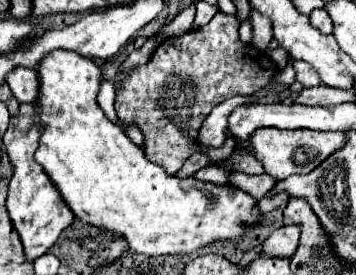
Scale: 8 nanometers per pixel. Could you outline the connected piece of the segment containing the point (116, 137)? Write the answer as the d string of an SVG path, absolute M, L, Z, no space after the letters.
M58 49L46 53L38 61L36 73L40 77L40 89L38 101L34 105L40 107L40 125L44 127L44 131L34 159L42 165L42 169L46 171L46 175L50 177L74 217L82 219L84 223L122 233L130 245L130 251L154 257L190 253L218 239L240 239L244 231L260 219L262 213L256 201L242 189L234 189L232 185L216 187L212 183L202 183L194 177L178 179L174 175L168 175L160 165L150 163L144 157L142 149L126 137L122 127L114 125L100 109L96 95L102 81L102 73L88 57Z

